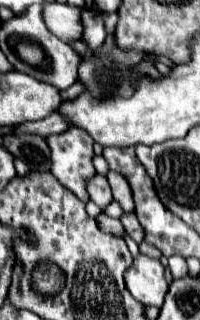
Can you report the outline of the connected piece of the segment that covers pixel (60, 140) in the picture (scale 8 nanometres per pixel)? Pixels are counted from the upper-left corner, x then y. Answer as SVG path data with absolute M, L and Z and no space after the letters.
M70 127L66 133L46 137L46 143L50 145L52 175L78 199L88 203L86 179L96 175L92 165L92 137L80 127Z

